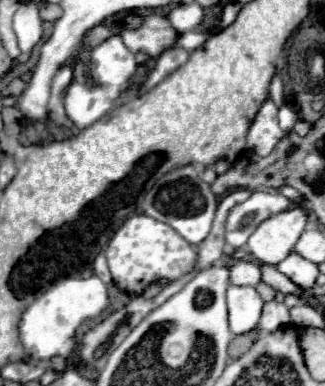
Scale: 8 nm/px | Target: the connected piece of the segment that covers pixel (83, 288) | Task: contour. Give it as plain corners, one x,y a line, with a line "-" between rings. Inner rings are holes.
70,277
56,283
44,295
40,295
22,315
20,341
26,349
26,361
50,361
54,355
70,357
74,351
74,333
90,317
98,317
108,307
106,285
96,277

